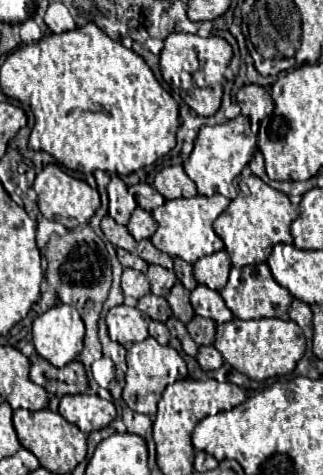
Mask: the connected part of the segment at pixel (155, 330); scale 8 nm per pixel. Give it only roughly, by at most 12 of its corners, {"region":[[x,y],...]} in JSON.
{"region":[[150,321],[150,335],[168,345],[168,329],[164,323]]}

